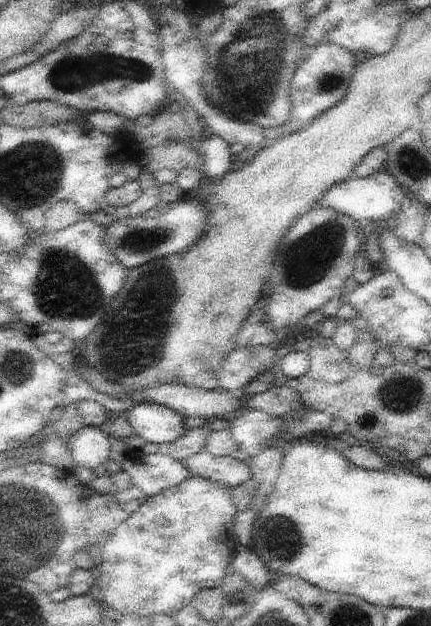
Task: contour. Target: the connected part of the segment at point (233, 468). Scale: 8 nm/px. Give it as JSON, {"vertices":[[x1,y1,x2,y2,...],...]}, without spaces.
{"vertices":[[201,450,184,459,191,476,209,478,237,489,251,483,251,471,247,460,241,461,236,456,214,456]]}

